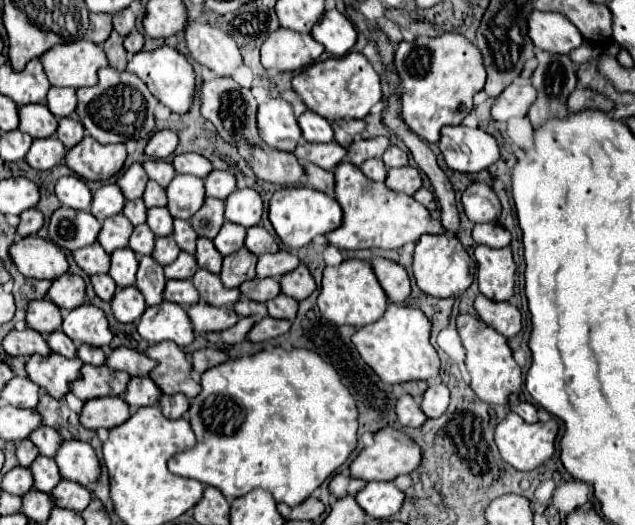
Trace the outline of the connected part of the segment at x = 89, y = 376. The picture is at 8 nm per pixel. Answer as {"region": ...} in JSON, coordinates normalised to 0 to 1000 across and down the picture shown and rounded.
{"region":[[[134,693],[128,701],[128,724],[118,724],[112,731],[112,747],[128,762],[159,758],[159,754],[194,754],[203,712],[200,709],[178,709],[172,697],[143,697]]]}

